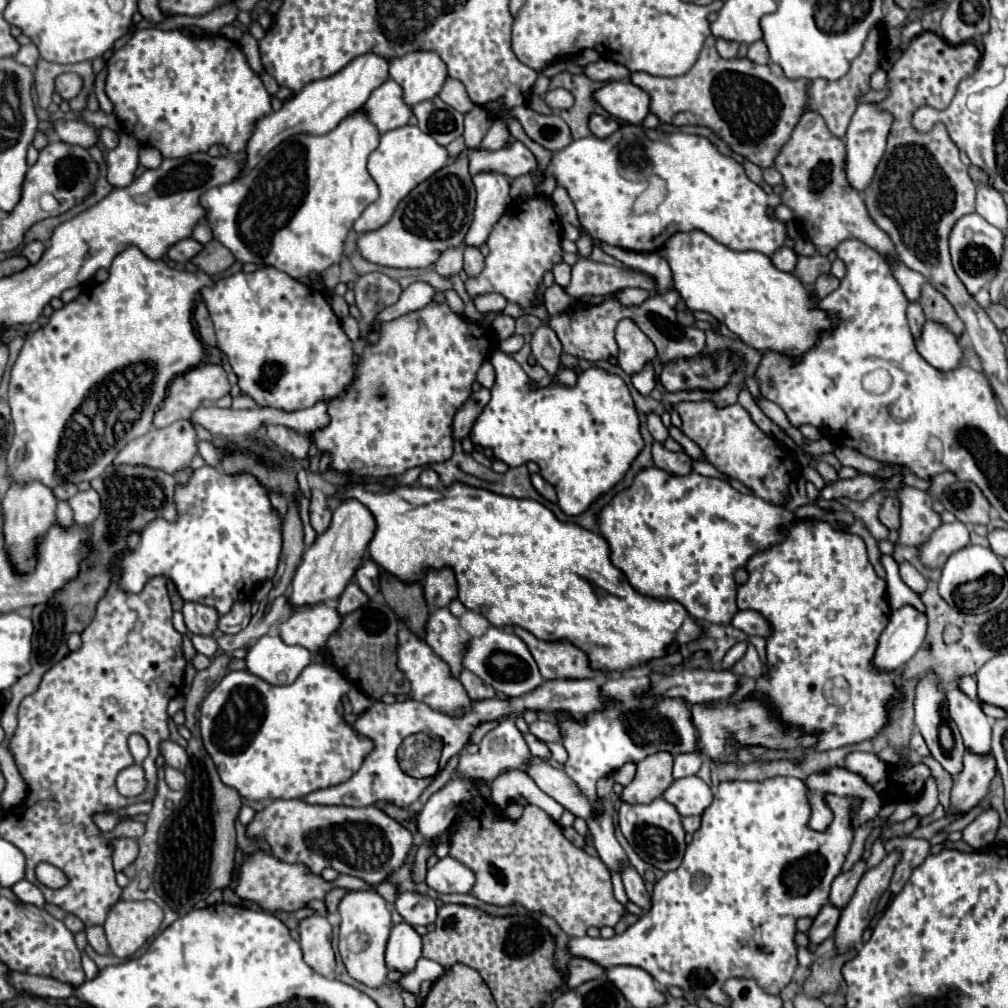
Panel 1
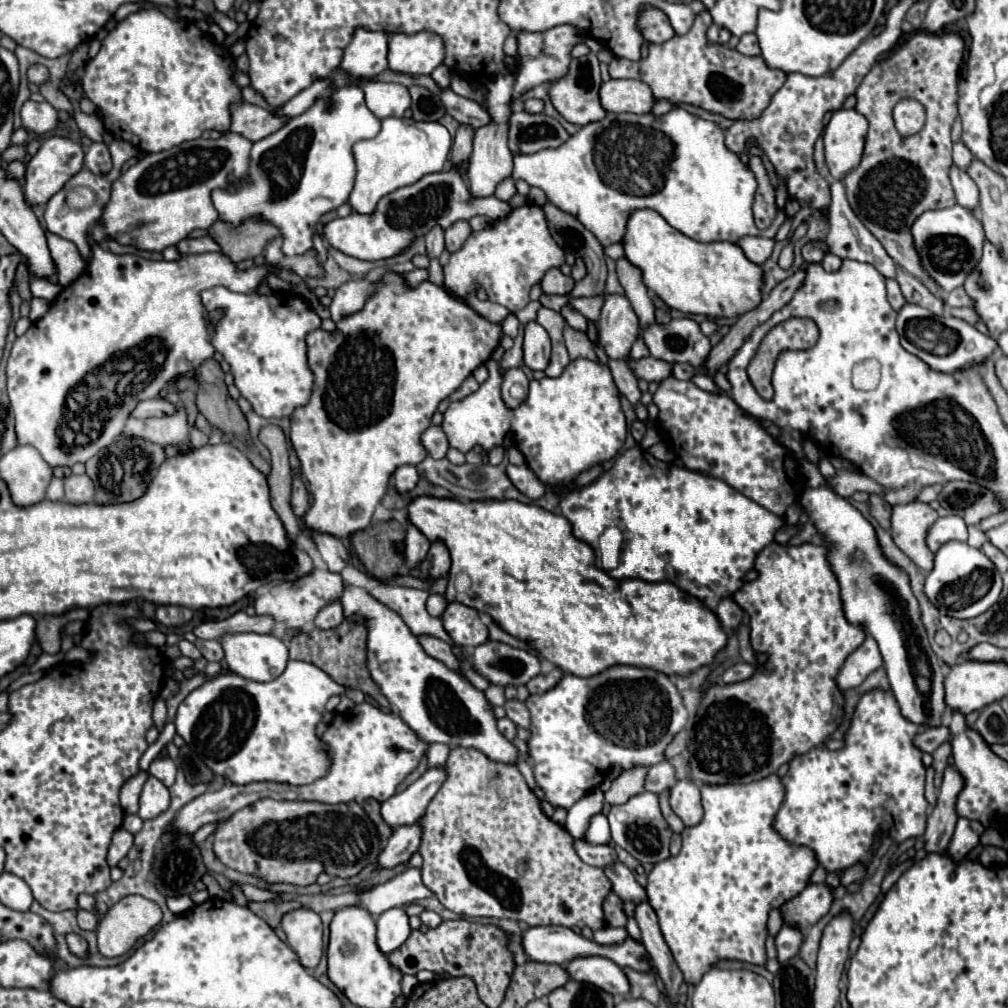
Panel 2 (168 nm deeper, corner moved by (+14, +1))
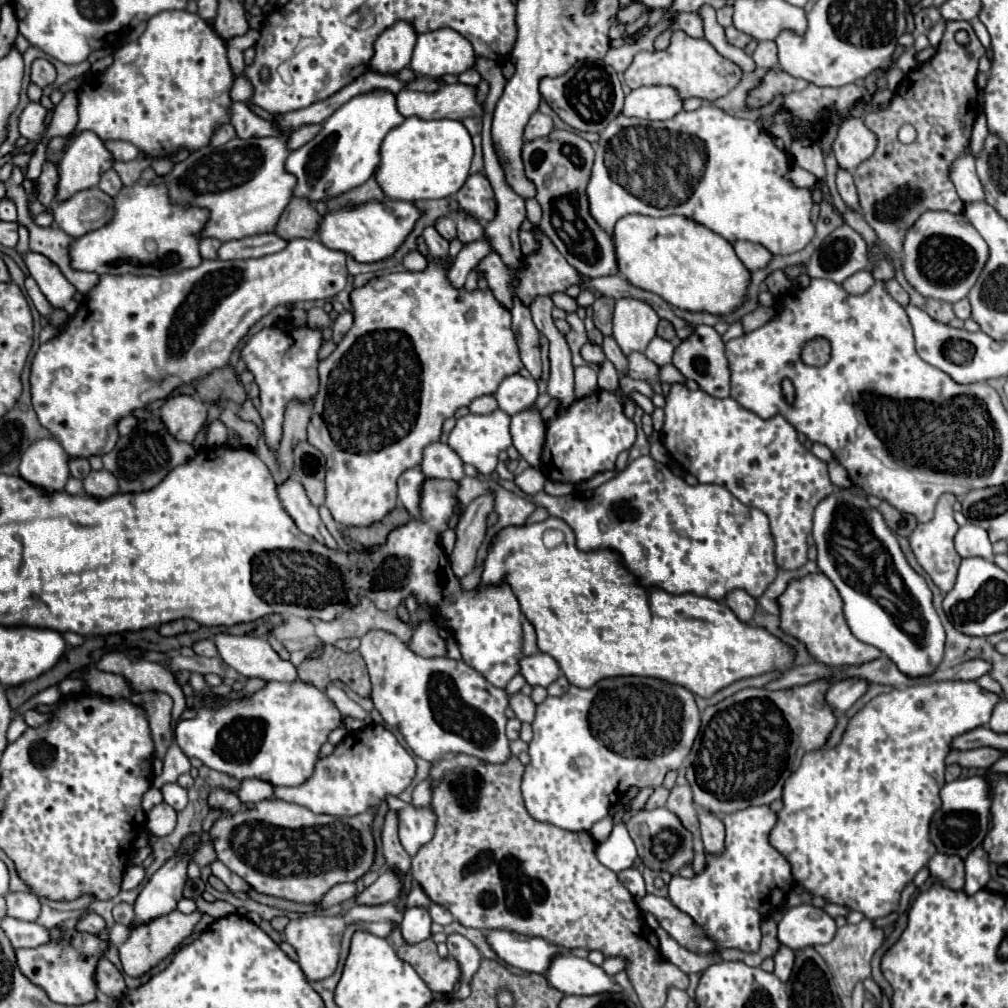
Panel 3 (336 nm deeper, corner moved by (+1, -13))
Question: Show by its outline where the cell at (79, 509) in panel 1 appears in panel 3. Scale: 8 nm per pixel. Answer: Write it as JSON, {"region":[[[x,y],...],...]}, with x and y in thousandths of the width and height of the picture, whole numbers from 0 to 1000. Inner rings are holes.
{"region":[[[89,467],[83,475],[83,489],[93,495],[107,495],[117,489],[117,479],[111,469],[107,467]]]}

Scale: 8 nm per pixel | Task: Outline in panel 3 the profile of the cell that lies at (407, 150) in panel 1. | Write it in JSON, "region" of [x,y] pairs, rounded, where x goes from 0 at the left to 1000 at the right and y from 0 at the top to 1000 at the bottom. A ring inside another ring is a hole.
{"region":[[[405,116],[397,126],[387,130],[377,146],[377,164],[373,182],[385,197],[417,199],[450,193],[462,180],[470,148],[462,126],[448,118],[419,120]]]}

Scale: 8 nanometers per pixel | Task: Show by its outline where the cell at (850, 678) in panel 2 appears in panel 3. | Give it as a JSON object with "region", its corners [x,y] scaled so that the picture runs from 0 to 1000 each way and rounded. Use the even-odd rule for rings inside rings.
{"region":[[[839,672],[829,676],[821,684],[819,695],[829,707],[835,707],[835,705],[841,705],[859,688],[859,684],[861,684],[861,676],[853,672]]]}

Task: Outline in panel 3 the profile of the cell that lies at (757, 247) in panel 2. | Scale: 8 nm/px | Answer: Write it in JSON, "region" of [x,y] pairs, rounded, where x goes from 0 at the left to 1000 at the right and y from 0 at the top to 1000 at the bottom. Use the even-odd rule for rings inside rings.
{"region":[[[730,239],[726,245],[728,245],[732,257],[742,265],[742,269],[760,267],[762,261],[766,259],[766,251],[756,243],[750,243],[744,239]]]}

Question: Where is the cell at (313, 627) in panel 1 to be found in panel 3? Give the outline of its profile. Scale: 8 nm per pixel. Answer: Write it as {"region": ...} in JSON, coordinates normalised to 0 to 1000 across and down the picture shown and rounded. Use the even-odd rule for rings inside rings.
{"region":[[[202,634],[202,636],[192,638],[190,644],[192,644],[196,650],[202,650],[202,652],[214,652],[214,650],[216,650],[216,646],[214,646],[214,642],[212,642],[212,636],[208,636],[208,634]]]}

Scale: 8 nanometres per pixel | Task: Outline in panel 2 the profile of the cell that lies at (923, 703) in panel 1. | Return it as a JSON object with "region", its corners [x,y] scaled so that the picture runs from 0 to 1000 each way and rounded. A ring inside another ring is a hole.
{"region":[[[814,481],[797,489],[795,503],[801,507],[805,519],[820,541],[820,557],[830,570],[840,616],[856,622],[872,640],[884,686],[892,695],[894,707],[906,717],[920,721],[934,719],[938,709],[934,656],[922,640],[920,626],[914,616],[914,602],[904,586],[902,570],[880,557],[872,543],[868,523],[842,499],[842,495]]]}

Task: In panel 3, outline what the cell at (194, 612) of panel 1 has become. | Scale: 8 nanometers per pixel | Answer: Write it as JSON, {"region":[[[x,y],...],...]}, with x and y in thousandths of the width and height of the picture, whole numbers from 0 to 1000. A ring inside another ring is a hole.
{"region":[[[179,614],[159,620],[159,628],[161,628],[161,630],[179,630],[179,628],[183,628],[183,626],[185,626],[185,622],[183,622],[183,616],[179,616]]]}

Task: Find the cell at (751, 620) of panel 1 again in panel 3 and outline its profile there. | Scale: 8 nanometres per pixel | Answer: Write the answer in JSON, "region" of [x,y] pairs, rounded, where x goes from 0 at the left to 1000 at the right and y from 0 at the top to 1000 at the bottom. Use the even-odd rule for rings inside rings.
{"region":[[[734,584],[724,586],[720,590],[720,600],[728,606],[732,614],[736,614],[736,618],[744,618],[750,606],[750,594],[746,594],[740,586],[734,586]]]}

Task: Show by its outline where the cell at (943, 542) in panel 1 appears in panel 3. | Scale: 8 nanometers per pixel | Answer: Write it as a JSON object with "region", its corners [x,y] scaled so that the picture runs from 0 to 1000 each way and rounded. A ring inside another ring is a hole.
{"region":[[[956,521],[950,525],[946,533],[946,543],[950,551],[956,553],[974,553],[974,555],[984,555],[984,539],[980,537],[980,529],[974,523],[968,521]]]}

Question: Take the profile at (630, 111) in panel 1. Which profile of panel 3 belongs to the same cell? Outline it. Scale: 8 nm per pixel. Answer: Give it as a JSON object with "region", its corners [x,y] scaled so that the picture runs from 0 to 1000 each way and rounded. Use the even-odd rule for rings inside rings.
{"region":[[[633,86],[621,94],[617,112],[621,116],[661,120],[677,110],[677,98],[667,86]]]}

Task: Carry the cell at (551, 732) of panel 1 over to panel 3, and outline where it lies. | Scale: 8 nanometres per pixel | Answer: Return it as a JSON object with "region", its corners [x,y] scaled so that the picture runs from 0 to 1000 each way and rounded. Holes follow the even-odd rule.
{"region":[[[514,688],[506,693],[506,701],[508,705],[512,707],[512,711],[518,715],[518,717],[528,717],[530,715],[530,709],[532,709],[532,699],[526,691]]]}

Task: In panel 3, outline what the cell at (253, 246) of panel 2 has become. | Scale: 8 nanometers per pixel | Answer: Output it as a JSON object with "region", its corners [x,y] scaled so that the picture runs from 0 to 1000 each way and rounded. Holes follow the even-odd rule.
{"region":[[[290,197],[280,209],[272,231],[280,233],[280,237],[313,237],[315,235],[317,215],[313,207],[302,197]]]}

